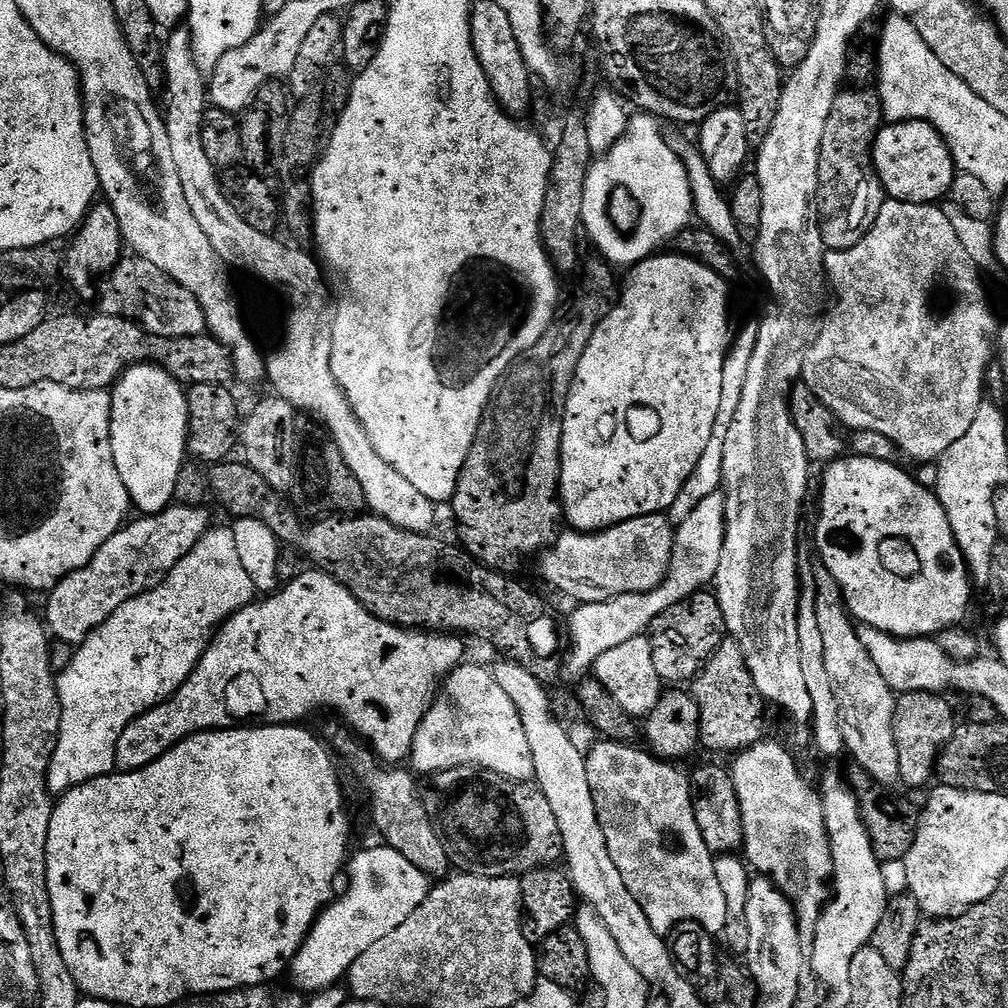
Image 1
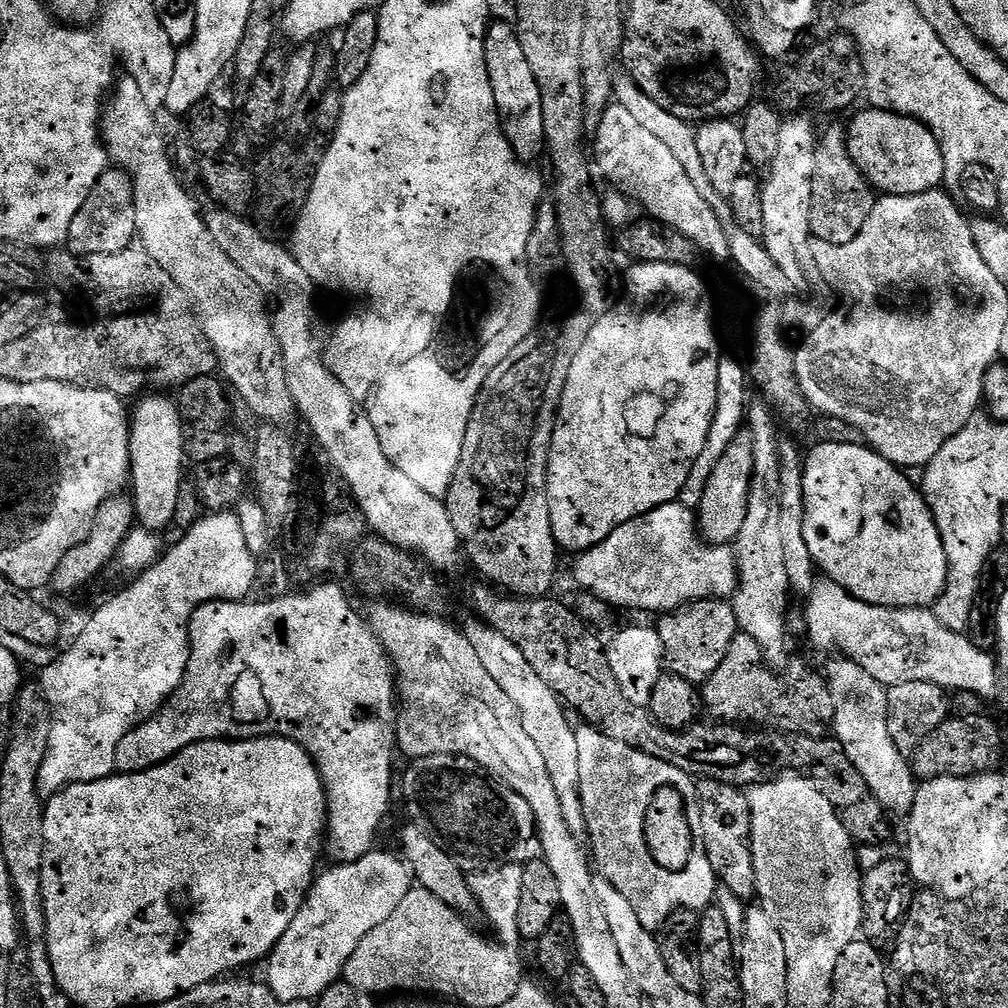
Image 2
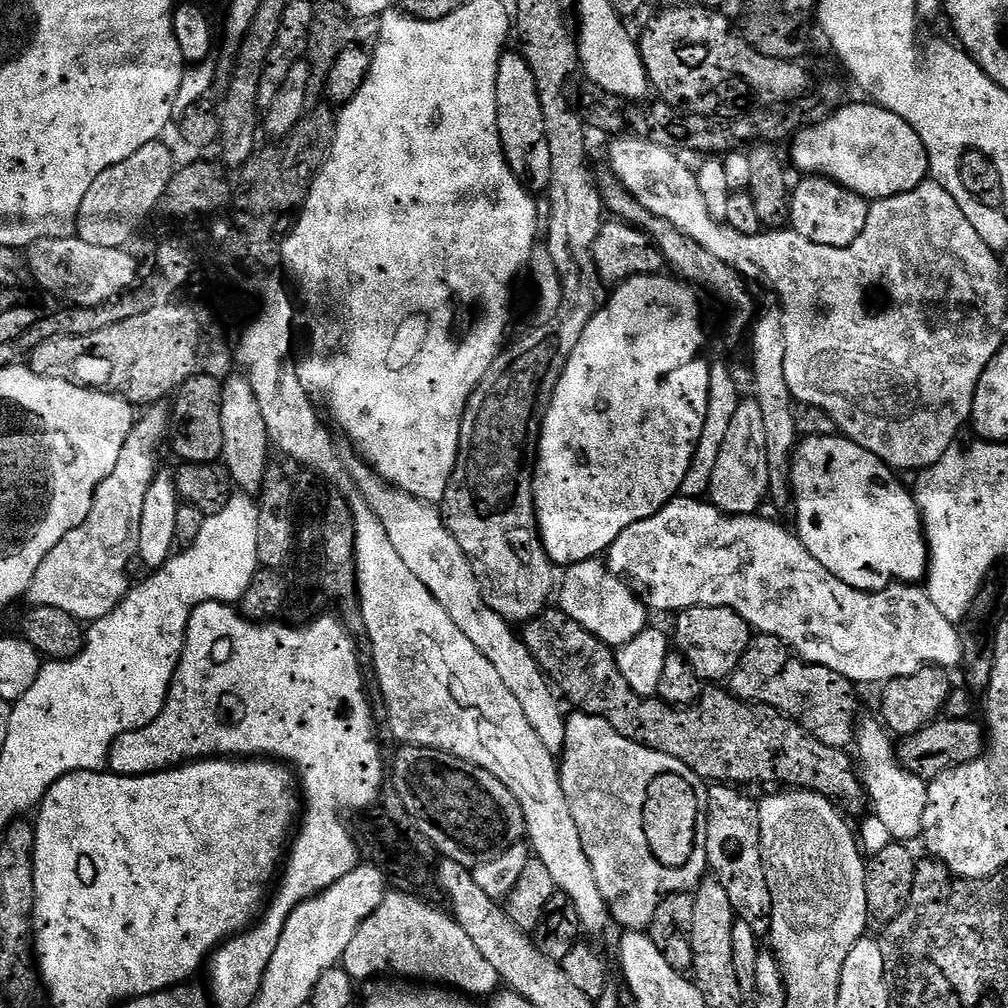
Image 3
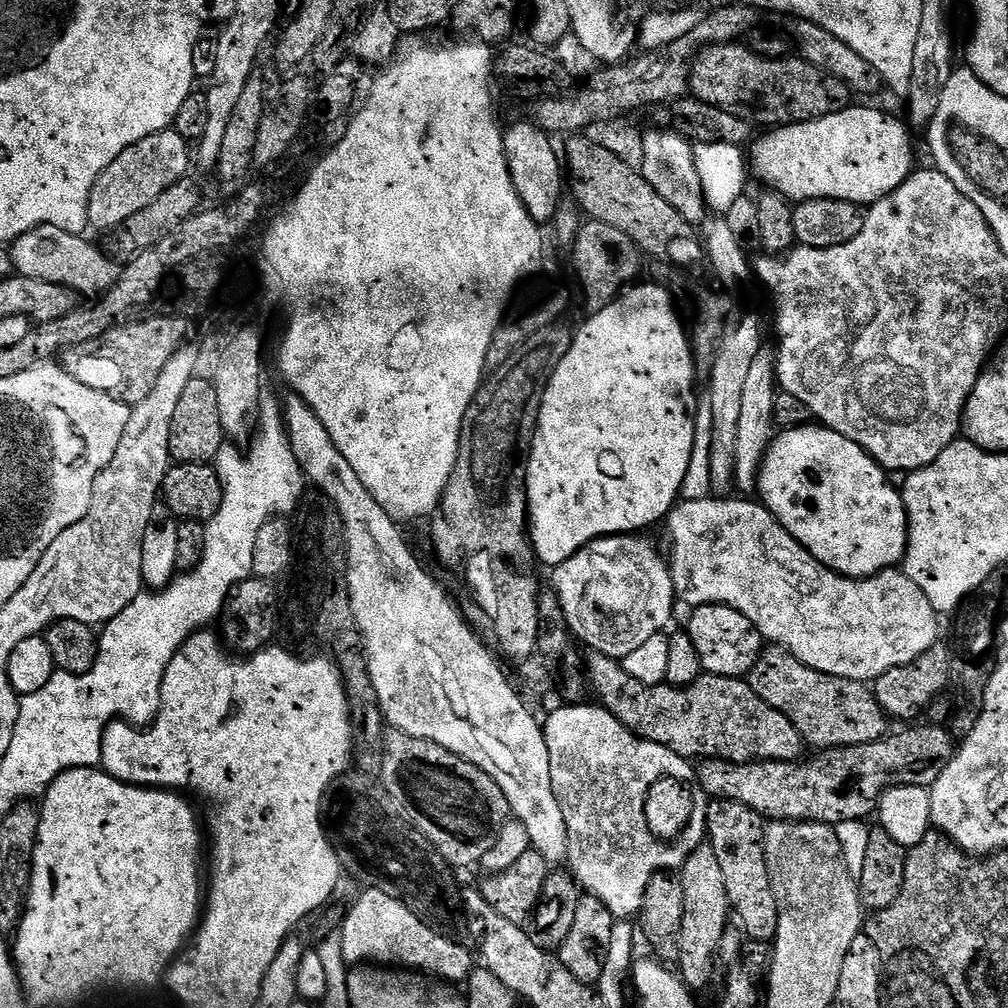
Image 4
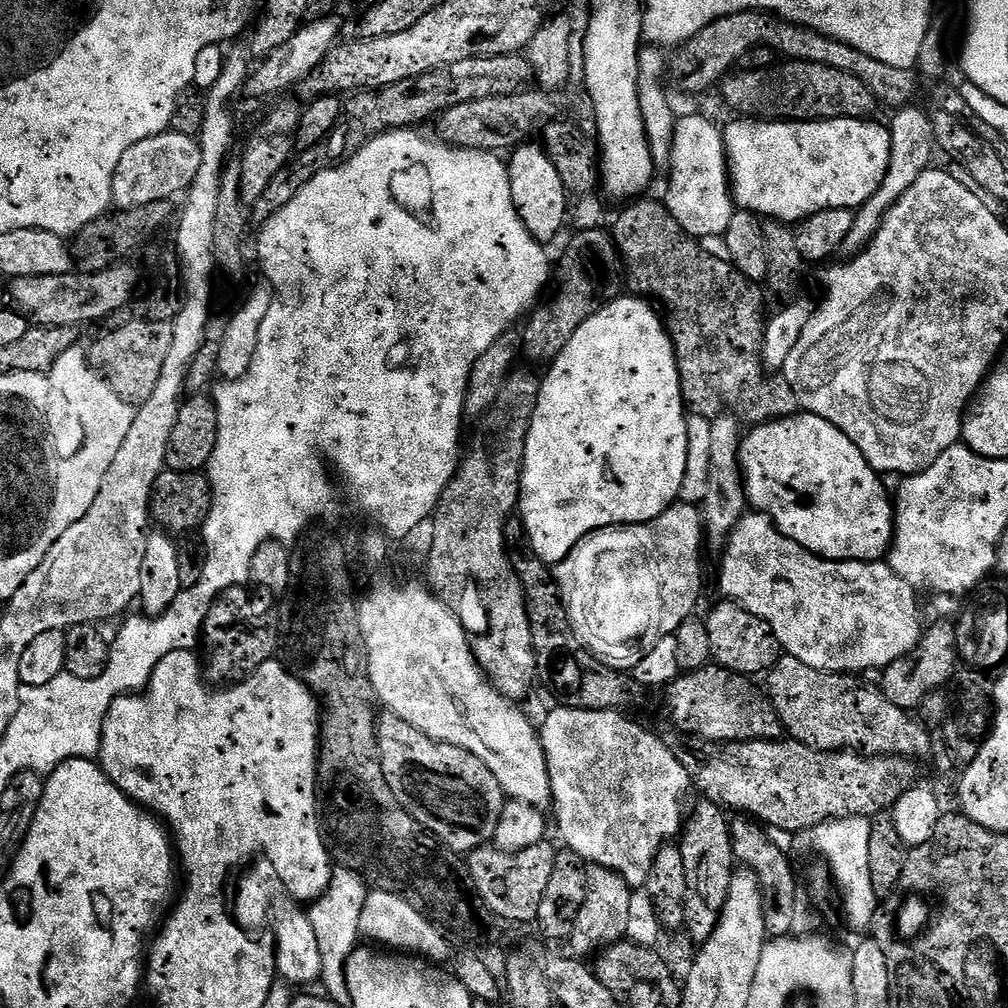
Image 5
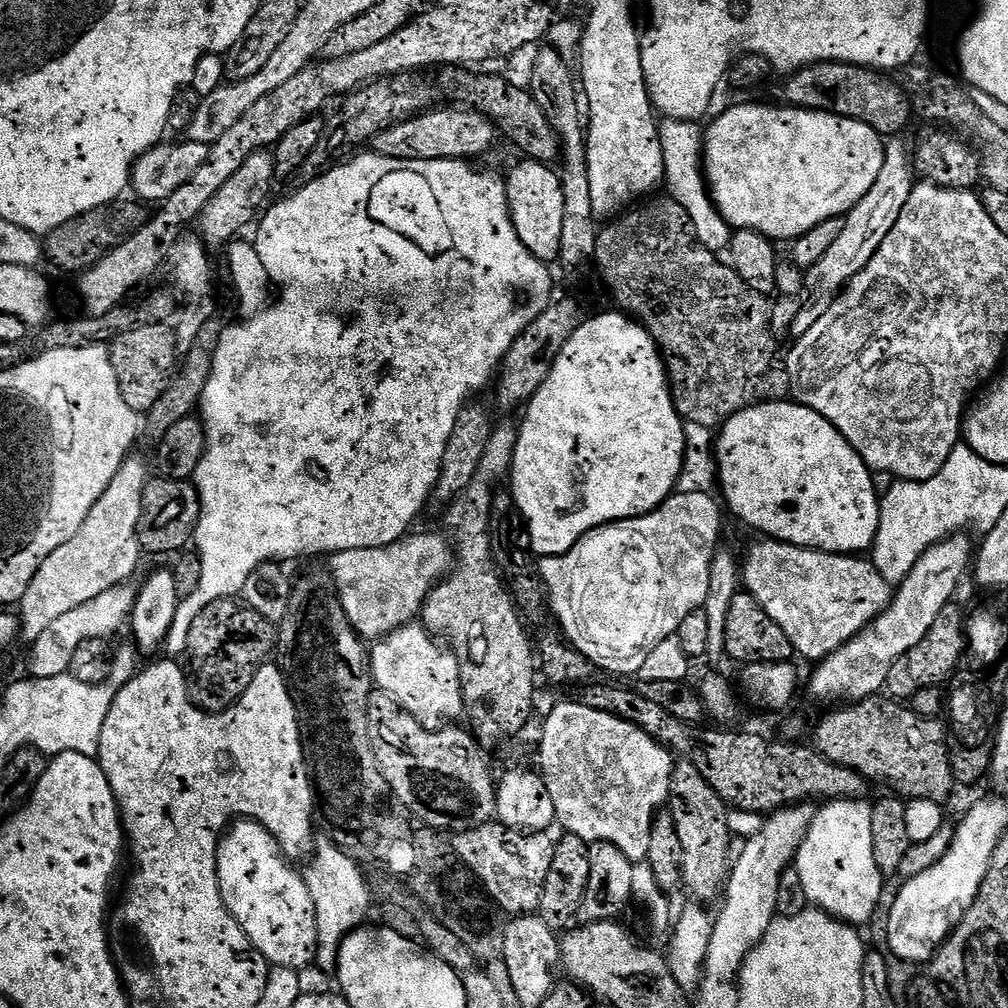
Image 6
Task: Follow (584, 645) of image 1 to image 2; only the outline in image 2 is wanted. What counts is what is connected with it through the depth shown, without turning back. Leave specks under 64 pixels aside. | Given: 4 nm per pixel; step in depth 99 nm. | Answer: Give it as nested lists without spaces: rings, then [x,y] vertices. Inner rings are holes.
[[[741,429],[722,454],[710,480],[706,484],[703,498],[696,510],[697,525],[701,537],[710,544],[727,544],[735,541],[741,532],[748,513],[749,487],[754,468],[753,436],[749,429]]]

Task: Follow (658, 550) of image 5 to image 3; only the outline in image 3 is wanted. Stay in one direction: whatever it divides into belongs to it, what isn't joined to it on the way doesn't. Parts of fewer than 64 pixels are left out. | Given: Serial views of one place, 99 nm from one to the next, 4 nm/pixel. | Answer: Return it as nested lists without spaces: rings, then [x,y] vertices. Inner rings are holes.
[[[603,559],[578,562],[565,572],[568,573],[562,576],[558,584],[560,611],[574,618],[578,626],[590,630],[590,634],[597,636],[609,648],[621,648],[626,642],[630,642],[630,638],[638,638],[638,634],[649,627],[650,612],[645,601],[621,577],[615,576]]]

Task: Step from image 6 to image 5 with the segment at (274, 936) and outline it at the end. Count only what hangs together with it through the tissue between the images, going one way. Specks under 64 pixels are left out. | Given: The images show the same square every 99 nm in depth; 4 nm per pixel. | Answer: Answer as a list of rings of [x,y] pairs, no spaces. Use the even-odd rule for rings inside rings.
[[[270,866],[263,867],[249,867],[243,873],[245,876],[241,878],[240,885],[236,888],[234,919],[241,928],[256,930],[252,928],[262,927],[267,922],[268,915],[272,915],[272,928],[276,931],[274,947],[279,979],[289,986],[312,983],[315,985],[322,974],[322,954],[318,954],[318,937],[314,934],[314,926],[310,926],[307,911],[295,899],[287,900],[284,897],[285,885],[274,869]]]

